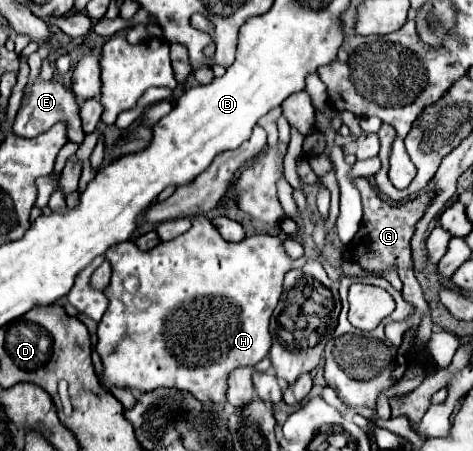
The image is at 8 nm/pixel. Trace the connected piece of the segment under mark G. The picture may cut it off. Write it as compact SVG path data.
M358 177L354 179L354 185L360 189L362 193L362 205L364 205L364 219L360 224L360 229L355 235L352 243L350 244L350 251L353 254L353 246L357 246L359 243L365 243L367 248L370 249L368 255L362 255L357 257L357 262L362 265L362 269L368 269L372 273L380 273L380 271L388 271L396 265L396 271L404 283L404 289L402 289L402 297L404 301L408 301L412 307L414 307L414 315L408 315L406 321L392 321L386 325L386 333L388 333L388 339L400 347L402 343L402 335L408 331L408 329L418 329L420 325L420 317L424 311L428 311L428 303L424 301L422 297L422 289L414 277L414 269L412 269L412 259L410 259L410 239L414 235L414 229L416 229L416 223L418 219L424 215L424 209L430 205L430 193L424 193L420 197L416 197L414 201L408 201L408 203L402 203L402 205L390 205L386 201L382 201L378 197L378 193L372 189L372 185L368 183L368 179L364 177Z

